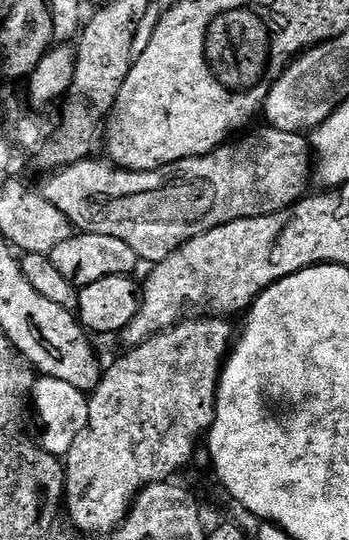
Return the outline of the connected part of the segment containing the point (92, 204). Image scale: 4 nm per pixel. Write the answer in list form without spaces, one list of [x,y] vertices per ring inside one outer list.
[[[264,129],[241,136],[246,138],[230,140],[210,154],[184,158],[157,170],[123,170],[105,160],[76,162],[50,173],[43,193],[47,201],[55,204],[55,208],[59,208],[59,212],[63,212],[63,216],[67,216],[69,223],[80,233],[115,236],[115,240],[131,244],[138,259],[145,261],[146,258],[149,264],[156,264],[187,244],[187,240],[195,240],[195,236],[211,232],[211,228],[231,224],[231,220],[247,220],[287,210],[306,197],[310,189],[309,178],[311,182],[315,174],[310,139],[304,133],[288,134],[282,130]]]

